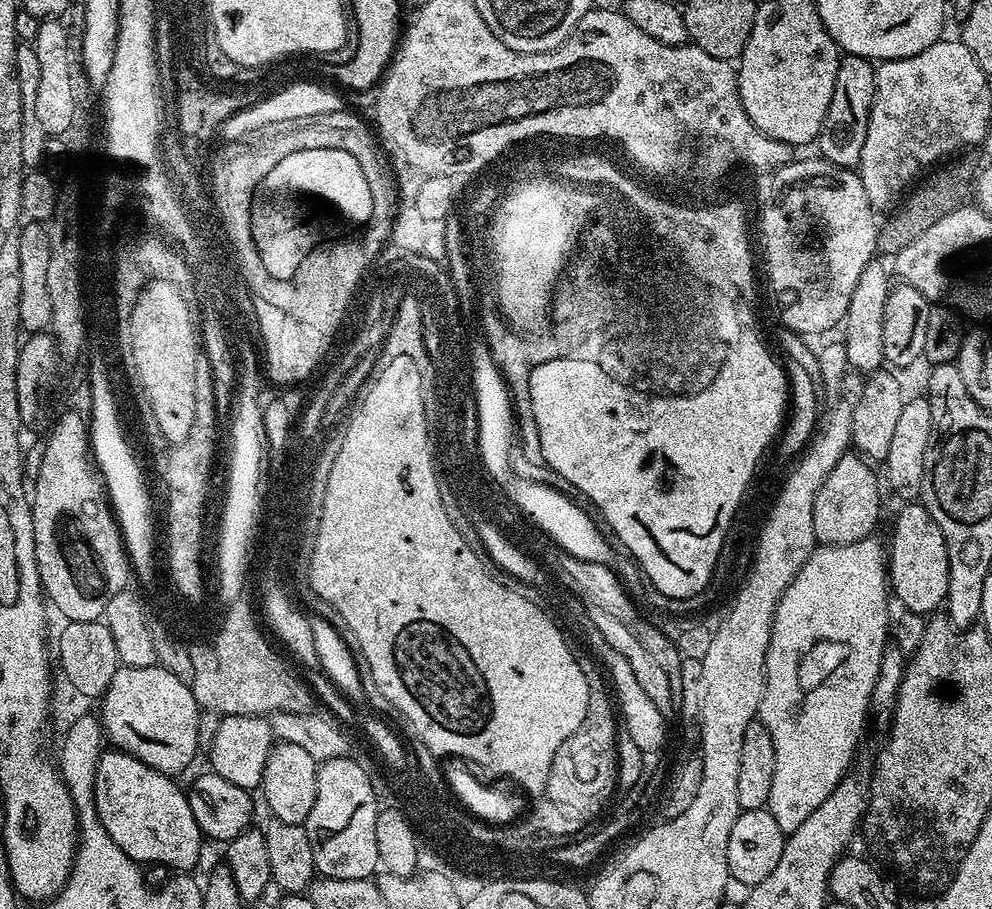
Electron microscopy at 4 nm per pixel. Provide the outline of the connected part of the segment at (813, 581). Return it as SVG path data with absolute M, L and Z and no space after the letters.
M869 538L867 540L854 540L848 544L827 544L821 543L819 546L812 549L808 560L798 570L796 577L786 586L786 590L780 596L780 601L776 607L776 613L772 619L772 633L770 634L770 646L766 650L766 658L764 659L764 697L760 703L760 710L758 713L758 719L764 723L770 730L770 738L774 738L774 786L770 786L770 798L767 802L767 809L772 813L774 822L778 822L778 826L785 834L791 834L794 830L798 830L798 826L802 826L802 822L806 822L806 818L810 818L810 814L818 806L822 806L822 802L826 802L826 798L829 794L836 789L838 782L843 780L846 773L849 771L848 763L852 760L852 755L856 752L856 747L860 744L860 731L864 728L864 715L870 712L870 705L872 703L872 691L874 690L874 682L878 678L878 670L880 669L880 663L882 662L882 654L884 653L884 645L890 638L890 612L888 616L888 596L890 600L890 590L886 585L886 556L883 549L880 550L880 544L876 541L876 538Z

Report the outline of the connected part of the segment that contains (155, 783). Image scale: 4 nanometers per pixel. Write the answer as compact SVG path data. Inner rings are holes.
M123 750L101 751L96 767L96 812L100 815L108 833L118 846L134 861L148 860L176 870L192 870L200 856L202 833L194 814L188 805L188 797L183 787L175 784L171 775L151 768L138 757Z

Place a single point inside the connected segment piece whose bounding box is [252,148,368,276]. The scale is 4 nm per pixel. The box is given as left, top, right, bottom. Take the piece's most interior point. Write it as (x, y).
(282, 222)

